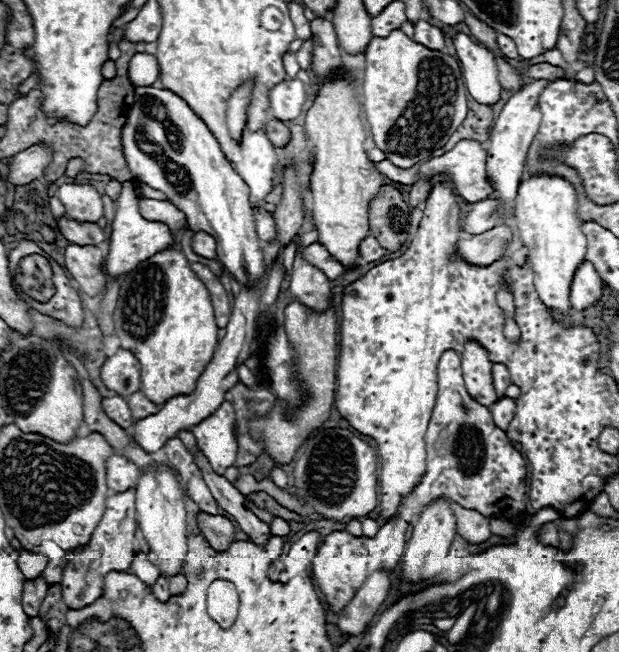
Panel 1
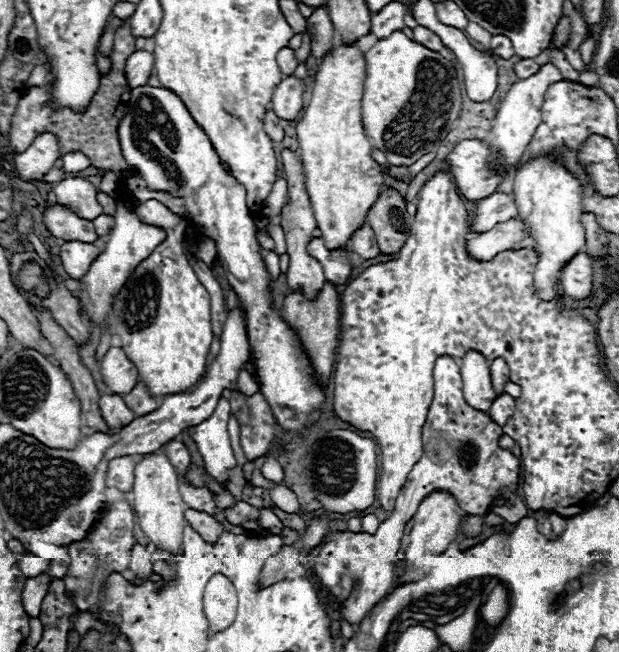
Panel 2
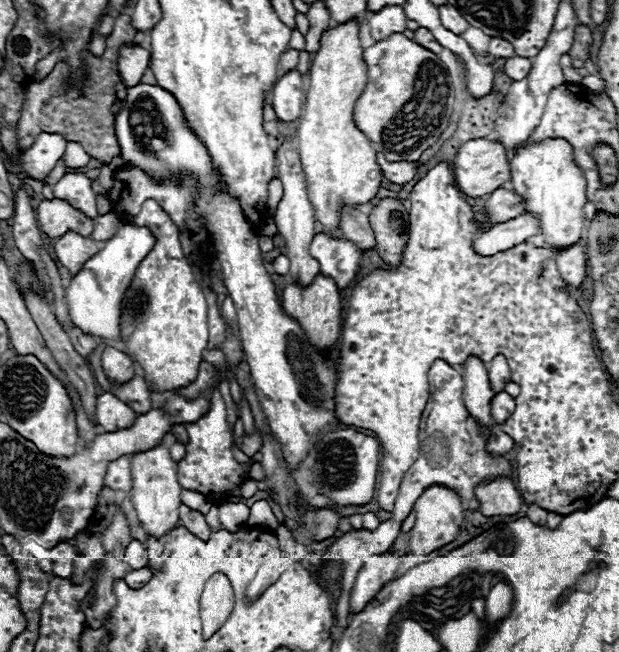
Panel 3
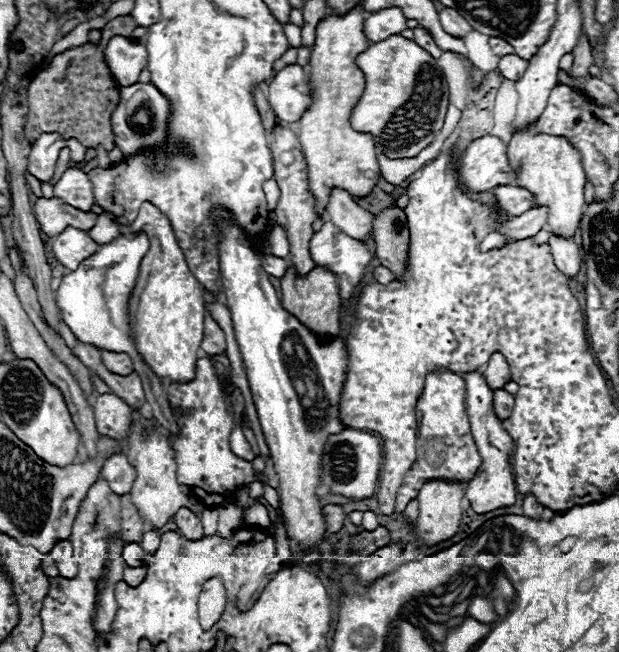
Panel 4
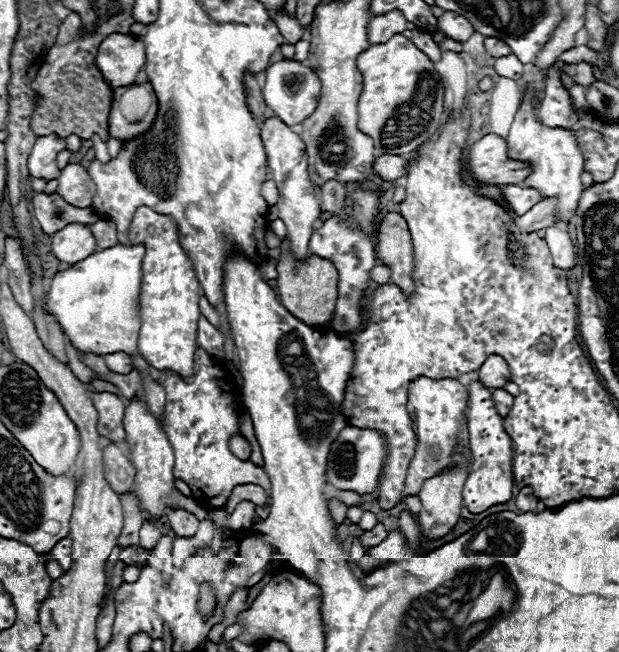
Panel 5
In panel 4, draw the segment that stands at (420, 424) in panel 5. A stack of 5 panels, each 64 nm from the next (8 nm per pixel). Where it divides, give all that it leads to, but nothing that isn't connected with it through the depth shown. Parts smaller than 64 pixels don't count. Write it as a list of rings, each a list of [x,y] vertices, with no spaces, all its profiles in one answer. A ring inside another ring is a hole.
[[[440,370],[434,374],[426,376],[424,382],[424,390],[416,402],[416,416],[418,416],[418,436],[424,440],[438,440],[440,444],[440,456],[436,456],[434,460],[430,458],[430,462],[420,456],[412,468],[408,470],[408,474],[404,476],[404,484],[398,490],[398,498],[396,498],[396,512],[404,512],[406,504],[418,496],[420,488],[428,482],[428,480],[438,480],[438,478],[448,478],[448,480],[462,480],[468,482],[480,468],[480,454],[476,450],[472,432],[470,432],[470,422],[468,422],[468,414],[466,414],[466,386],[464,380],[458,374]]]

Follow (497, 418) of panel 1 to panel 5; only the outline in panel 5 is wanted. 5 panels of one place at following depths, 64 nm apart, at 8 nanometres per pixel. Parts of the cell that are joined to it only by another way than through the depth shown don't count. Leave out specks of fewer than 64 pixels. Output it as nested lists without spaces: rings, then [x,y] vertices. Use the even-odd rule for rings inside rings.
[[[492,390],[492,400],[502,418],[508,414],[508,410],[512,408],[512,402],[514,402],[514,398],[506,390]]]

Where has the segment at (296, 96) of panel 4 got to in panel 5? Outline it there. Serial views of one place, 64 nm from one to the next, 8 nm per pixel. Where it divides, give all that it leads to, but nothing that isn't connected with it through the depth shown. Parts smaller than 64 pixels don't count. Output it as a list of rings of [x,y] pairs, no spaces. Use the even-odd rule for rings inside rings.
[[[286,58],[270,64],[266,70],[270,70],[270,110],[288,126],[302,124],[318,106],[318,96],[320,96],[318,76],[314,74],[312,68],[304,66],[302,62]]]

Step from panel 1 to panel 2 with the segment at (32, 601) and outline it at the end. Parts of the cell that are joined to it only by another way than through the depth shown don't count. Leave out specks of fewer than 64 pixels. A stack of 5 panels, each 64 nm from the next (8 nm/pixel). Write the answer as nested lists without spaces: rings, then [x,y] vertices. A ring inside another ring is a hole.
[[[38,574],[34,578],[26,578],[22,588],[22,608],[30,618],[40,616],[40,604],[48,592],[48,584],[52,578],[48,574]]]

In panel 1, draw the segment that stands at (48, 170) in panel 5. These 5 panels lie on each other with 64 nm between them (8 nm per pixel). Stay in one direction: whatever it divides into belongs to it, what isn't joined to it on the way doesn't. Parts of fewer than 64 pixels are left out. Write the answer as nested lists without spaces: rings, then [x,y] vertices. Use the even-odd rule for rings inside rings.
[[[44,142],[34,144],[12,158],[12,162],[8,166],[10,174],[6,180],[10,184],[28,184],[44,174],[50,160],[52,160],[52,148],[46,146]]]

